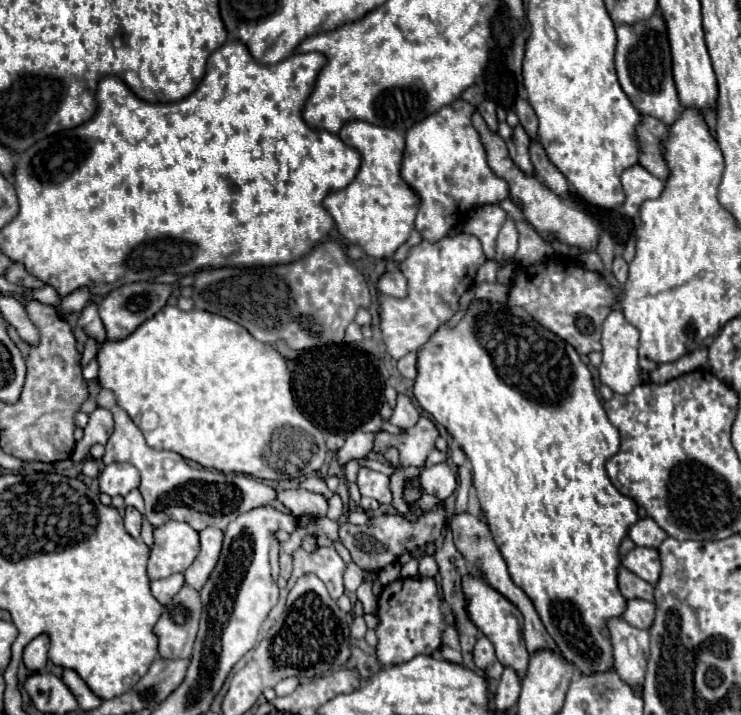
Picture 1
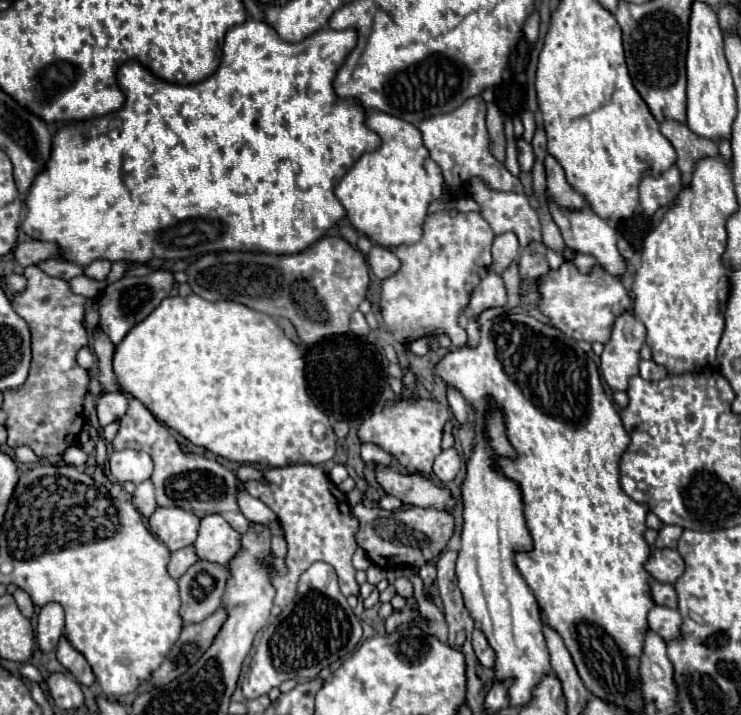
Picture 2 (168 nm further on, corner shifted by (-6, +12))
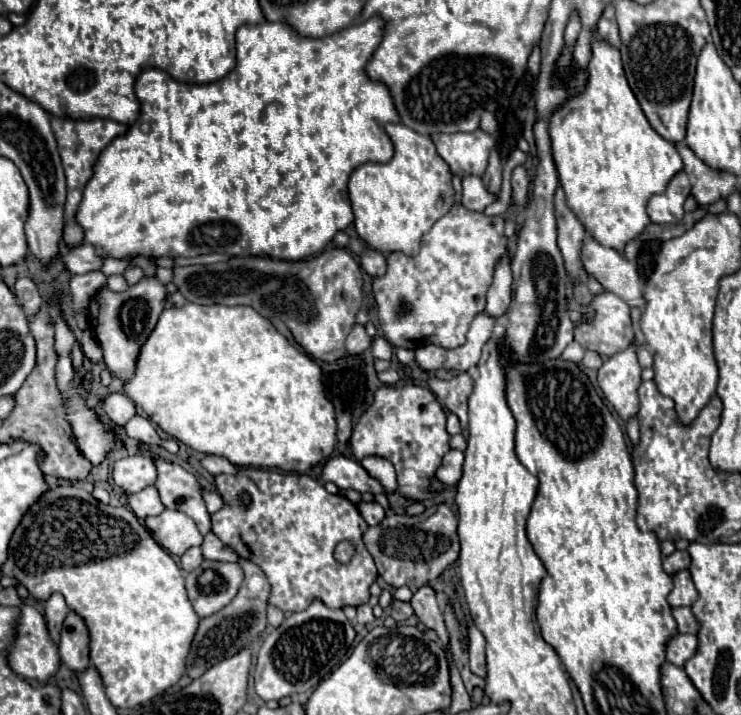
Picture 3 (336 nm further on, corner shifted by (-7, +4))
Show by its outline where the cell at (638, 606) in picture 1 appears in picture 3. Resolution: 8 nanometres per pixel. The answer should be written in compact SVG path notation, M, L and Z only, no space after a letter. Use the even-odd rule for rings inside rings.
M677 634L673 640L669 640L667 644L667 660L679 668L685 666L685 662L689 658L693 658L693 654L697 652L697 636L691 634Z

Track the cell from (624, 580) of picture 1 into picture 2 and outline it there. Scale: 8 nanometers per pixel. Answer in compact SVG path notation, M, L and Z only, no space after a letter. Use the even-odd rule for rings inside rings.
M650 578L650 592L656 604L666 604L670 608L676 608L676 596L674 596L674 588L670 584L662 584L656 578Z

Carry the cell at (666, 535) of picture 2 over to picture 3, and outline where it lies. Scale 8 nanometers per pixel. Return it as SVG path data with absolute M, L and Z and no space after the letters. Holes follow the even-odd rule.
M677 550L675 554L663 558L663 568L669 576L677 574L679 570L687 570L689 566L691 566L691 556L687 552L681 552L681 550Z

